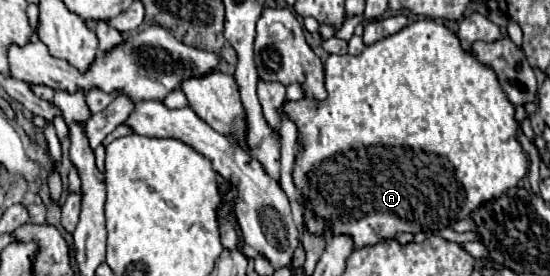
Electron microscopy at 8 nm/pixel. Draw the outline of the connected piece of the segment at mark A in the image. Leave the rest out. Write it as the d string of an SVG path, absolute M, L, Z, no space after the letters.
M420 19L400 33L394 33L382 41L376 41L374 45L368 45L360 55L330 55L324 63L324 83L328 91L326 101L292 101L282 105L282 113L288 113L296 125L300 139L304 143L302 151L296 155L294 165L294 183L314 205L314 213L322 213L322 217L330 217L332 235L338 233L350 233L354 237L354 243L358 247L374 245L384 239L392 239L396 233L418 233L418 231L434 231L450 227L458 219L466 219L482 201L490 201L490 197L498 197L498 193L506 193L506 189L516 187L518 181L528 173L528 157L526 151L520 145L518 133L520 133L520 121L514 117L514 105L508 101L498 75L492 67L478 61L478 57L472 51L466 51L456 37L454 31L450 31L444 23L438 23L434 19Z

